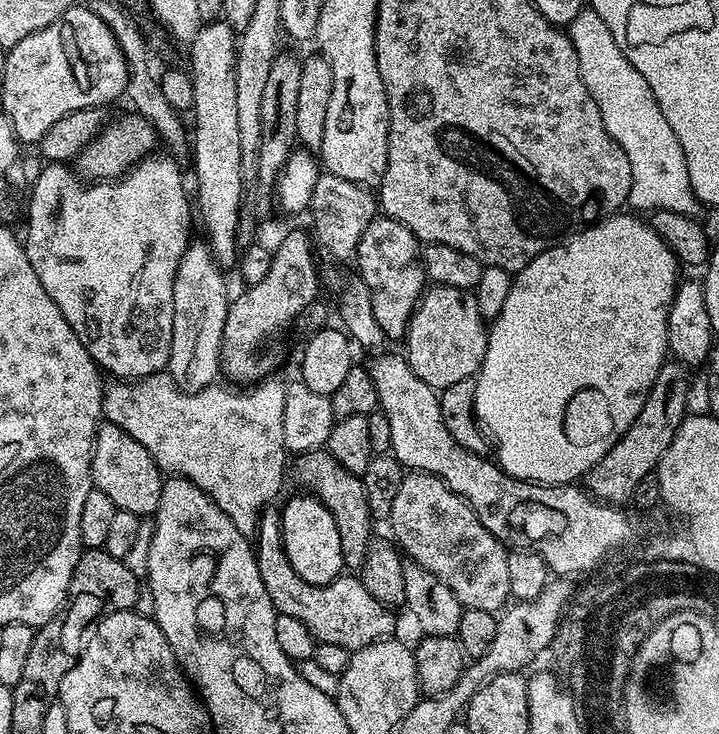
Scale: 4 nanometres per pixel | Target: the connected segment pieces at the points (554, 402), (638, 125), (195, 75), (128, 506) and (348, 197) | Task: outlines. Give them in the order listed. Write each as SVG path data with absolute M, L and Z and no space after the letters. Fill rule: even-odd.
M613 214L587 225L583 230L569 235L563 242L553 244L538 254L538 258L531 260L522 271L515 273L510 294L506 294L502 310L488 328L486 354L480 371L474 377L476 419L486 429L494 445L494 452L496 448L498 467L514 478L532 480L536 484L570 484L587 477L591 468L610 450L610 446L614 446L614 442L626 434L630 422L638 418L638 410L642 410L642 402L646 402L646 394L650 394L650 386L654 386L654 378L658 378L658 370L669 355L668 311L678 287L678 261L676 255L662 242L662 238L658 238L647 219L639 220L636 216L624 215Z
M586 6L578 18L567 25L566 31L572 40L574 54L578 54L582 82L586 82L586 90L590 90L598 106L610 138L614 138L614 142L622 146L626 158L630 158L632 181L628 204L636 208L661 208L674 210L674 214L699 217L702 205L692 193L682 146L674 130L670 130L670 122L662 118L654 90L646 86L646 78L642 78L642 74L630 66L622 50L618 50L618 42L614 42L610 30L606 30L606 22L598 18L594 9Z
M219 18L200 27L187 49L192 59L190 71L194 82L194 102L190 116L196 119L196 129L192 128L190 132L190 159L196 171L194 208L200 211L208 249L224 270L235 269L238 264L236 240L240 236L242 219L240 202L246 188L238 150L238 109L234 95L237 39L237 33L233 32L231 26Z
M102 422L96 427L92 451L92 487L102 490L117 510L148 518L158 510L164 480L160 468L154 458L150 458L150 452L142 446L142 442L134 442L134 438L130 438L130 434L126 434L126 430L117 424Z
M324 172L318 182L314 182L310 232L314 237L315 247L319 251L321 248L330 259L351 261L355 257L362 230L366 230L366 226L370 226L370 222L378 215L377 197L368 192L371 191L365 185L346 182L346 178L338 178L336 174L329 172Z

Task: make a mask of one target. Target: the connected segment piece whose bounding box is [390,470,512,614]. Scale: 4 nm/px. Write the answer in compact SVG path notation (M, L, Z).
M409 471L402 486L398 486L391 524L390 536L399 551L411 563L430 570L434 578L446 582L454 590L454 598L465 608L496 614L509 603L512 596L506 567L509 549L478 522L472 507L451 492L446 482L425 472Z

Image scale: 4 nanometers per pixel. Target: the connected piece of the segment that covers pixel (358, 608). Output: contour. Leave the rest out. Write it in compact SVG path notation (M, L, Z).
M269 506L260 513L260 523L257 524L254 533L254 551L258 574L262 574L262 586L266 586L266 594L270 594L270 602L274 602L277 613L281 616L298 618L298 622L302 622L302 626L310 630L310 634L317 642L355 650L373 644L375 640L391 637L395 633L392 632L396 628L396 620L392 617L395 616L393 609L384 607L382 602L378 602L378 598L373 598L355 575L341 574L328 584L311 584L298 578L298 574L294 574L294 566L290 566L284 553L280 514L275 507Z

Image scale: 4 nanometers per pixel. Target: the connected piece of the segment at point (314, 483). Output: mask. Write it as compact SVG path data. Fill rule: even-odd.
M327 450L314 452L301 452L291 461L290 472L296 475L296 480L301 484L305 493L311 494L334 514L334 522L338 526L338 534L342 538L342 554L345 565L349 569L359 570L364 565L366 550L369 540L373 539L374 521L370 510L366 506L366 490L363 479L351 473L345 466L337 462Z

